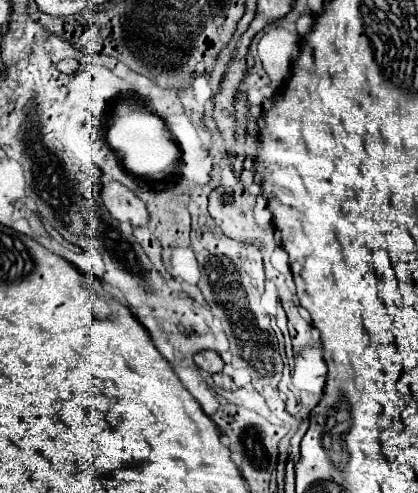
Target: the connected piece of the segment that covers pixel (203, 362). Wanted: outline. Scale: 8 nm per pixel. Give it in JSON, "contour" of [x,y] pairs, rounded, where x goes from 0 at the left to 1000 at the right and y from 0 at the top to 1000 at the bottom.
{"contour":[[[478,712],[478,716],[464,720],[464,732],[469,732],[469,740],[478,748],[498,753],[505,763],[531,755],[536,738],[541,738],[531,724],[522,716],[512,716],[512,712]]]}

